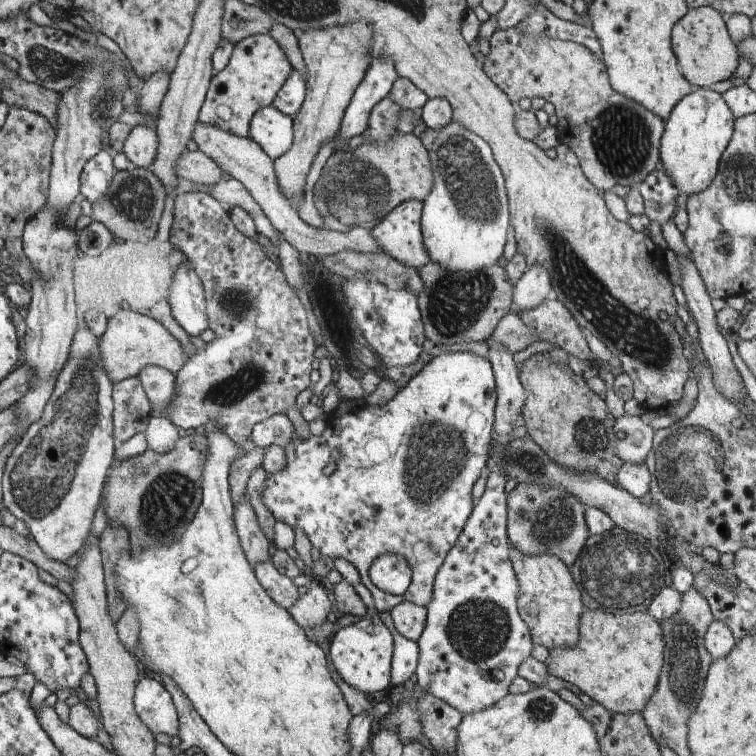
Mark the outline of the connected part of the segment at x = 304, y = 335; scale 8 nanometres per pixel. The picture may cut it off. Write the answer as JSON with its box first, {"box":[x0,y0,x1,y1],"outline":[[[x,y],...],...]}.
{"box":[152,191,316,445],"outline":[[[180,191],[181,194],[178,194],[175,199],[175,204],[174,204],[174,221],[170,230],[170,242],[172,246],[176,246],[176,249],[180,250],[182,253],[184,253],[184,257],[188,261],[188,264],[194,268],[194,270],[199,274],[203,284],[204,284],[204,290],[205,290],[205,300],[208,302],[208,307],[206,308],[206,313],[208,314],[209,318],[209,328],[212,329],[212,331],[216,332],[216,338],[212,340],[212,342],[208,342],[207,344],[204,344],[202,348],[198,349],[197,352],[192,356],[191,358],[188,359],[188,362],[186,362],[185,366],[179,371],[176,375],[176,382],[177,382],[177,394],[175,395],[175,398],[173,399],[173,404],[169,407],[169,410],[162,415],[161,413],[158,413],[157,411],[153,410],[152,407],[152,414],[156,412],[156,416],[166,416],[176,427],[180,427],[184,429],[185,431],[189,430],[199,430],[202,429],[204,425],[207,423],[215,423],[231,440],[234,440],[235,444],[240,444],[244,445],[245,441],[252,436],[252,431],[255,428],[256,425],[259,423],[262,423],[265,419],[268,417],[273,417],[276,415],[285,415],[286,412],[288,412],[288,408],[296,402],[296,396],[302,392],[302,390],[306,390],[308,386],[310,385],[310,364],[312,364],[312,354],[314,354],[314,350],[316,350],[316,344],[314,344],[314,340],[312,340],[312,336],[310,336],[310,332],[308,332],[308,324],[306,324],[306,310],[304,310],[304,306],[302,306],[302,302],[298,300],[298,296],[296,296],[296,292],[290,288],[288,285],[288,282],[286,282],[286,278],[284,278],[284,274],[280,272],[280,268],[276,266],[272,260],[268,260],[266,258],[266,254],[260,250],[260,244],[258,242],[254,242],[253,239],[251,238],[246,238],[244,234],[240,234],[238,230],[236,230],[236,226],[232,224],[232,220],[230,220],[230,216],[228,216],[228,212],[220,206],[220,201],[216,202],[214,200],[214,197],[209,196],[208,194],[205,194],[204,192],[188,192],[188,191]]]}

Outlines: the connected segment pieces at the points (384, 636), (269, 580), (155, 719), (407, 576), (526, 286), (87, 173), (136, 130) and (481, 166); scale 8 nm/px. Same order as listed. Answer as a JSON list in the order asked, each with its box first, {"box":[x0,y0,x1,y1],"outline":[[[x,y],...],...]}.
[{"box":[326,612,394,695],"outline":[[[376,612],[364,614],[356,624],[336,628],[326,645],[335,672],[351,688],[364,695],[374,694],[374,692],[388,688],[394,640],[392,640],[390,630],[376,618]]]},{"box":[253,560,298,610],"outline":[[[270,560],[257,563],[253,569],[256,570],[257,580],[278,605],[289,610],[297,603],[298,588],[293,584],[292,579],[280,574]]]},{"box":[134,676,181,737],"outline":[[[146,676],[137,687],[134,696],[134,707],[142,723],[149,732],[167,734],[176,737],[180,734],[181,722],[178,722],[178,712],[168,689],[158,680]]]},{"box":[369,553,413,595],"outline":[[[384,553],[373,561],[369,578],[377,588],[392,595],[404,595],[410,587],[413,571],[403,555]]]},{"box":[511,263,553,313],"outline":[[[539,263],[523,273],[514,284],[514,297],[511,309],[520,313],[523,309],[539,306],[552,292],[553,280],[548,269]]]},{"box":[81,151,117,203],"outline":[[[105,151],[98,152],[81,173],[81,194],[91,203],[102,201],[117,170],[113,159]]]},{"box":[122,125,157,169],"outline":[[[142,125],[132,128],[124,142],[122,152],[137,167],[148,169],[148,166],[155,160],[157,149],[155,128]]]},{"box":[421,121,515,272],"outline":[[[451,121],[439,130],[429,158],[433,164],[434,185],[424,200],[421,232],[431,262],[453,272],[481,271],[495,264],[504,265],[504,256],[510,256],[509,251],[513,249],[515,231],[510,213],[509,186],[490,144],[457,121]]]}]

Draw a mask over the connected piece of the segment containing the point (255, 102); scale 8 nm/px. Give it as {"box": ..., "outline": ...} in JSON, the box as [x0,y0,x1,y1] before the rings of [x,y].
{"box":[200,34,293,137],"outline":[[[268,34],[251,35],[240,40],[234,45],[228,66],[222,72],[218,72],[218,75],[214,76],[213,83],[210,84],[208,96],[200,113],[201,124],[213,125],[238,137],[249,137],[249,122],[252,121],[254,114],[273,104],[292,72],[293,67],[284,50]]]}

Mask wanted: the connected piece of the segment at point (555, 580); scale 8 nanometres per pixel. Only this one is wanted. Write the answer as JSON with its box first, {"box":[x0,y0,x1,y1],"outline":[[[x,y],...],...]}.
{"box":[510,548,586,650],"outline":[[[516,548],[510,550],[510,563],[514,566],[519,583],[519,616],[528,626],[534,643],[543,645],[548,650],[576,646],[580,639],[581,616],[586,609],[572,570],[560,557],[549,553],[526,555]]]}

